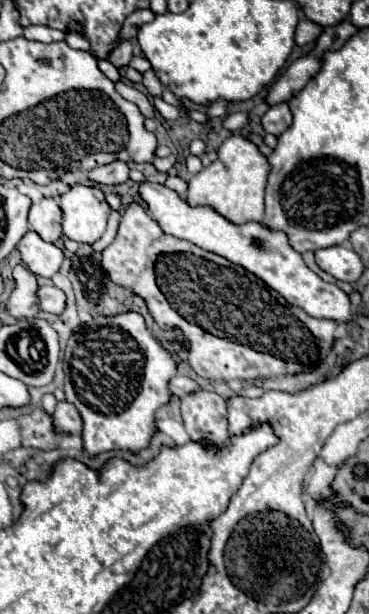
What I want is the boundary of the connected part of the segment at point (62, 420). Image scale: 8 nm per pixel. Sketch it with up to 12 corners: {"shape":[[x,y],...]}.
{"shape":[[67,401],[57,403],[53,429],[65,435],[79,435],[83,421]]}

